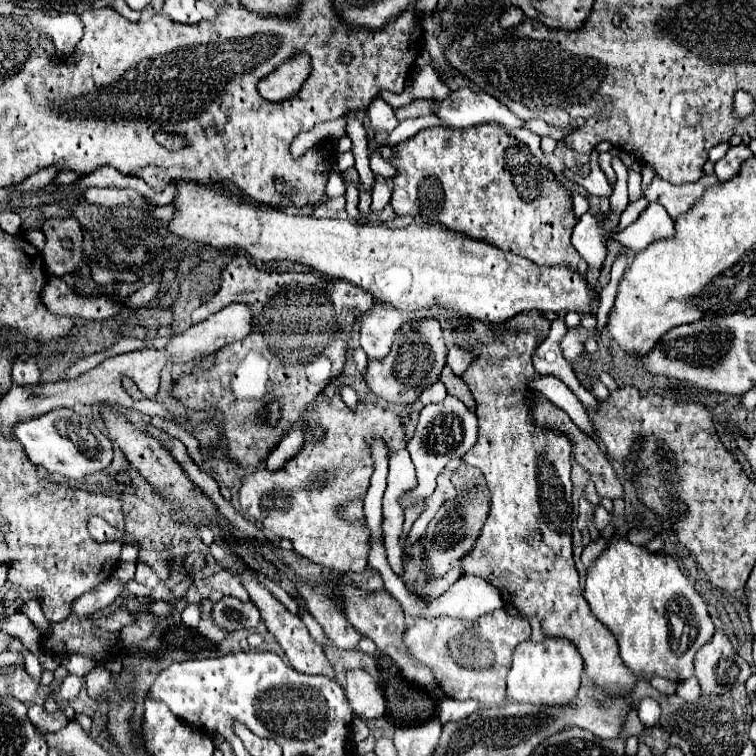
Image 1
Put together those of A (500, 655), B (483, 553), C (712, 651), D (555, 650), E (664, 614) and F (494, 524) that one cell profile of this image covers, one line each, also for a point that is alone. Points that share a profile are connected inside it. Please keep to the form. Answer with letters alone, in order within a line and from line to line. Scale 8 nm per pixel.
A
B F
C
D
E

